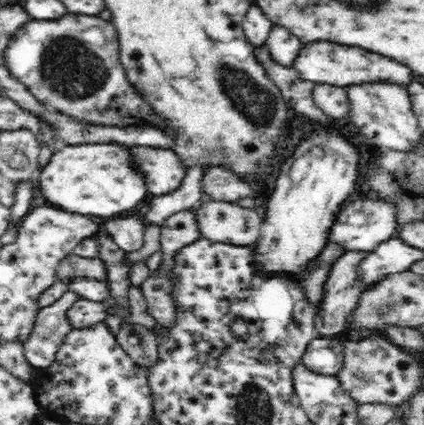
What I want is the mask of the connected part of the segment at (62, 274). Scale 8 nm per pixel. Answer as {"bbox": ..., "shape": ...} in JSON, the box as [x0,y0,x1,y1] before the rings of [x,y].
{"bbox":[57,253,106,282],"shape":[[[70,253],[60,261],[57,268],[58,280],[72,282],[74,278],[96,278],[101,282],[105,281],[106,272],[104,264],[99,258],[82,258]]]}

